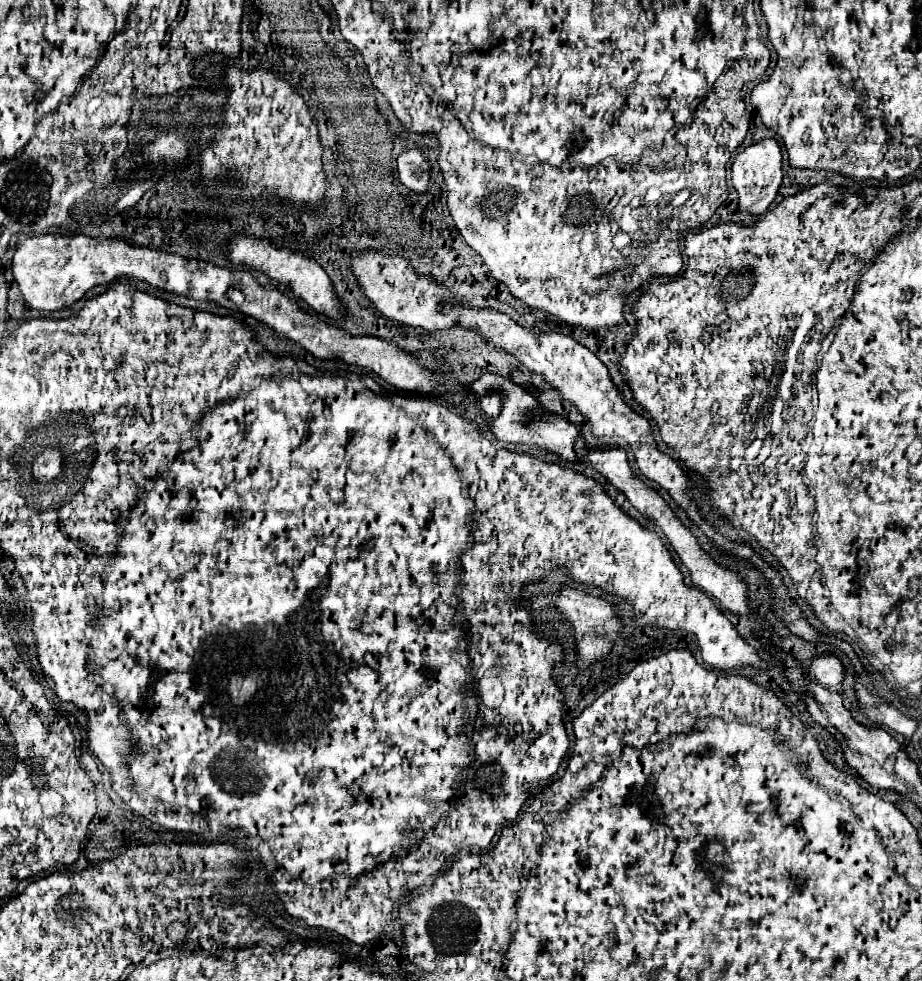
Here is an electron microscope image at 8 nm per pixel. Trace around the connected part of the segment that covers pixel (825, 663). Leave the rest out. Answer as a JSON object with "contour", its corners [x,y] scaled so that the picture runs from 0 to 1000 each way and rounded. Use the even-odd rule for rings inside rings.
{"contour":[[[901,667],[884,671],[884,673],[880,673],[877,685],[880,685],[880,691],[886,697],[890,697],[895,701],[906,701],[906,703],[912,701],[912,695],[914,695],[914,677],[912,677],[910,671],[906,671]]]}

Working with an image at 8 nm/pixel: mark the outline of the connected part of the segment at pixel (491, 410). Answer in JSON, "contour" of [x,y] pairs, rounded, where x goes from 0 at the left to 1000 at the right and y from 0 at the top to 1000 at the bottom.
{"contour":[[[528,398],[528,402],[520,408],[520,412],[522,412],[522,416],[524,416],[530,430],[537,428],[543,422],[543,416],[546,416],[546,408],[537,398]]]}

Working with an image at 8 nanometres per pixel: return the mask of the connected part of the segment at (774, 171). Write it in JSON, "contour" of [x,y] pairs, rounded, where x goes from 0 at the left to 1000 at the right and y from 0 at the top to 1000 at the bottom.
{"contour":[[[836,141],[825,143],[821,147],[810,149],[804,157],[799,157],[795,163],[795,169],[793,169],[793,183],[795,183],[795,190],[802,198],[802,214],[817,218],[817,220],[828,218],[843,200],[843,194],[847,190],[847,179],[849,179],[847,151],[841,143],[836,143]]]}

